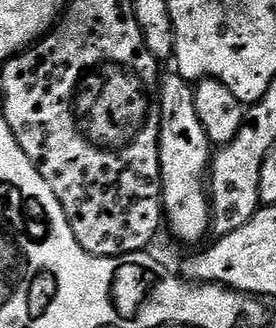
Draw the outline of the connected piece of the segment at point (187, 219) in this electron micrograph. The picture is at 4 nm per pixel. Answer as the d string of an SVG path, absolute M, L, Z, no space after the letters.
M176 72L166 73L159 87L161 99L161 185L163 218L181 242L197 242L211 230L211 199L207 175L211 169L211 143L195 112L194 87Z

